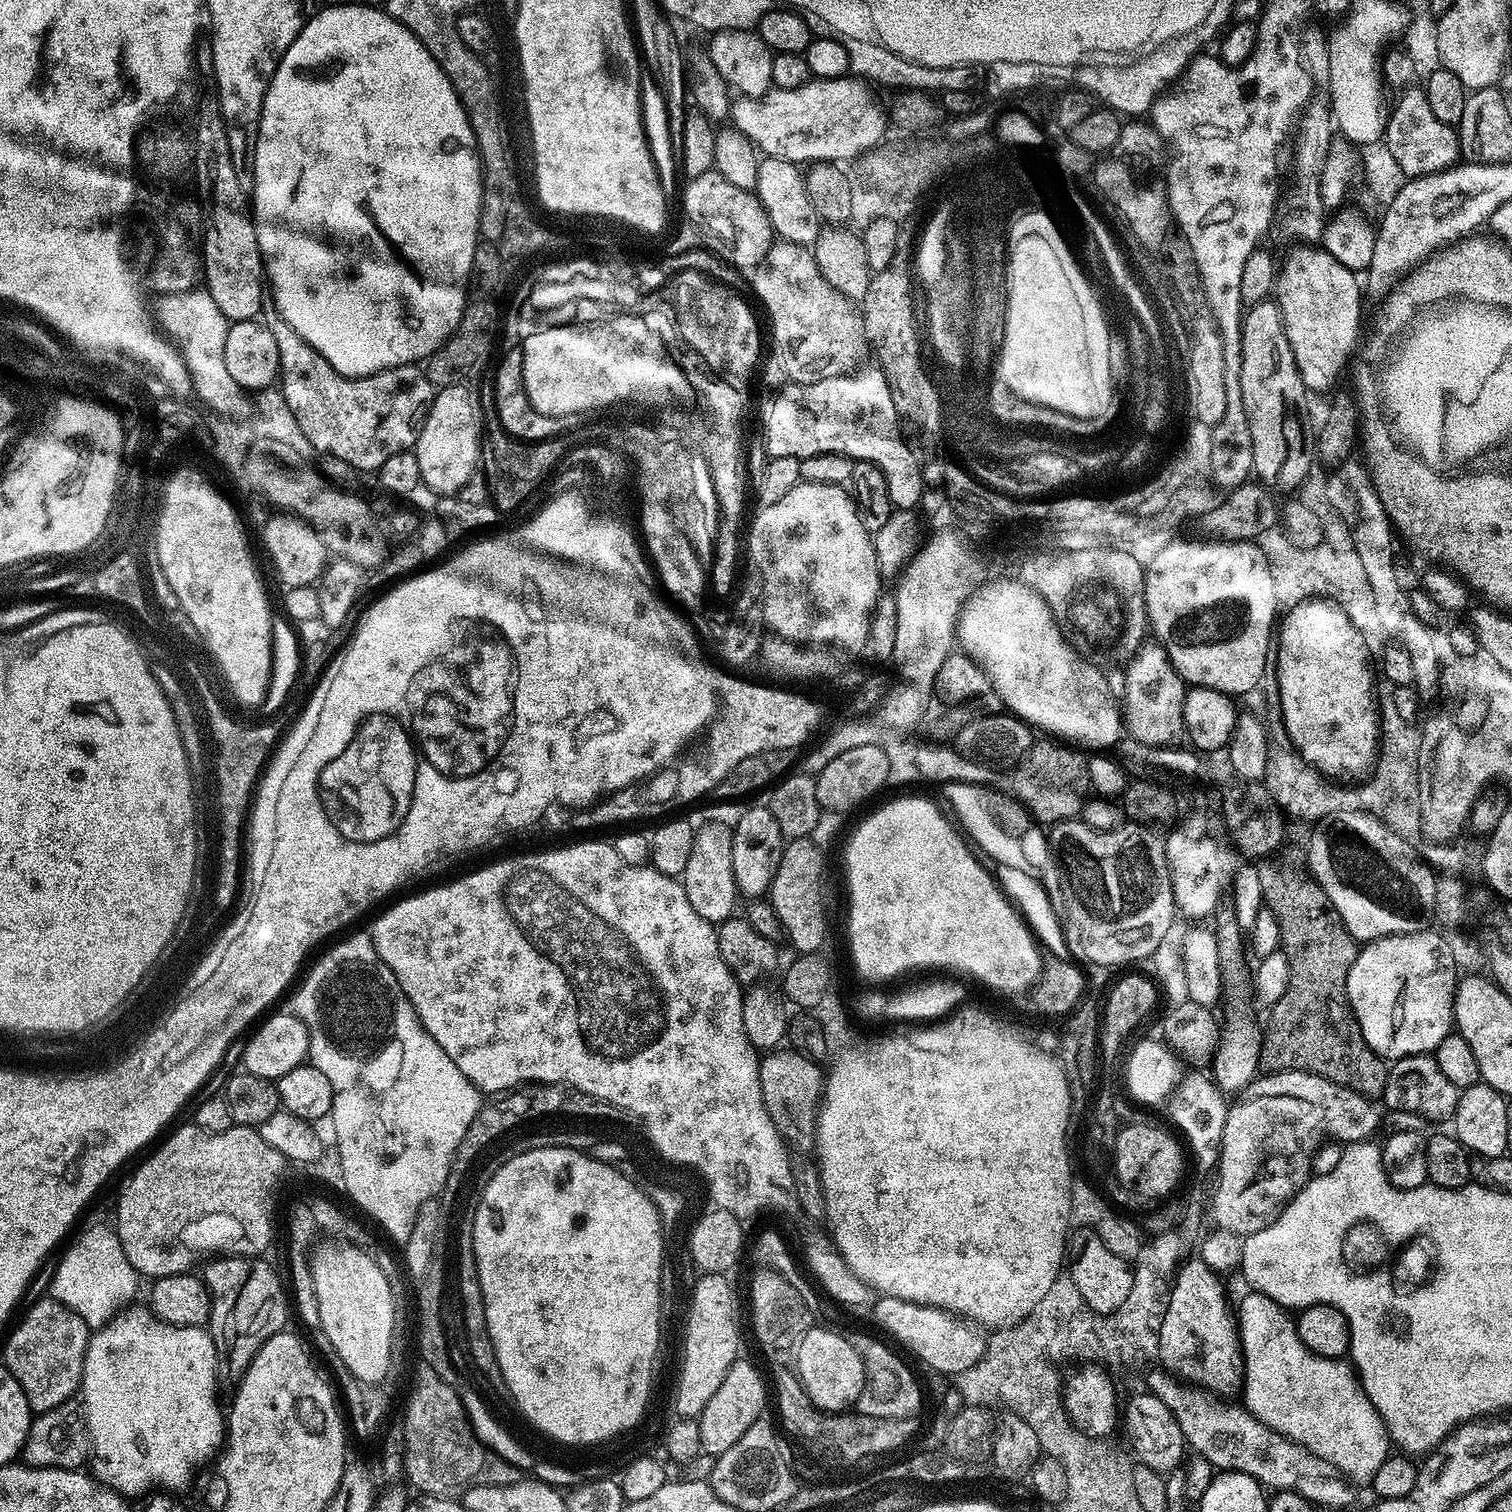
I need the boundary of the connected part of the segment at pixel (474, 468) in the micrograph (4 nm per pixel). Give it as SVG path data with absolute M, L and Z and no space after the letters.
M469 385L439 389L432 397L414 449L421 485L436 492L437 497L456 496L466 486L466 478L477 475L481 463L481 429L480 397Z

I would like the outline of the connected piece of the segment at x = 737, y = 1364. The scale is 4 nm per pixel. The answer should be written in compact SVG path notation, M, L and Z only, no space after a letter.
M738 1358L730 1366L726 1378L722 1378L722 1386L718 1386L714 1398L706 1402L706 1406L700 1411L698 1417L702 1430L702 1453L714 1457L726 1454L750 1426L760 1419L760 1415L766 1409L770 1400L770 1392L764 1389L764 1380L760 1372L745 1358Z

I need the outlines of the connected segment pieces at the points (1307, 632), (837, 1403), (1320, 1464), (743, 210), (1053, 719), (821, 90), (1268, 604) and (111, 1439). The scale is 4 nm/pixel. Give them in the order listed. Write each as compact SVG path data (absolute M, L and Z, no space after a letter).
M1329 599L1303 600L1287 609L1285 616L1288 617L1284 625L1283 620L1279 625L1278 643L1275 645L1276 672L1280 687L1281 718L1292 747L1324 778L1345 776L1345 781L1352 782L1356 780L1355 776L1367 777L1376 765L1380 750L1381 723L1372 668L1368 665L1370 655L1359 627Z
M813 1326L802 1338L794 1355L794 1371L804 1392L814 1407L823 1412L838 1412L851 1409L864 1389L864 1367L858 1350L850 1346L845 1333L831 1332L828 1328Z
M1191 1386L1187 1392L1180 1392L1180 1396L1176 1396L1176 1392L1172 1392L1172 1396L1164 1396L1162 1402L1166 1400L1166 1406L1180 1423L1185 1445L1195 1455L1208 1460L1213 1469L1250 1474L1265 1489L1297 1492L1314 1506L1344 1508L1351 1502L1353 1485L1336 1468L1300 1444L1267 1428L1247 1407L1231 1407L1228 1405L1231 1403L1221 1402L1207 1391Z
M715 170L702 174L698 178L688 180L684 188L684 212L688 215L687 223L703 233L703 239L714 249L721 260L727 260L734 268L755 270L766 258L766 254L774 243L774 233L770 226L770 218L756 196L755 191L734 186L734 182L726 182L722 174Z
M1023 580L987 582L975 588L960 606L954 640L959 651L988 676L991 691L999 696L1001 705L1033 729L1041 728L1049 737L1059 738L1084 750L1115 749L1125 735L1122 708L1117 697L1116 700L1112 697L1112 688L1100 669L1103 667L1081 655L1071 639L1066 638L1048 603Z
M849 74L833 80L817 80L798 86L798 90L772 88L763 96L740 96L733 99L730 109L731 123L750 138L764 156L788 160L801 166L809 162L842 162L853 153L861 153L875 148L885 139L884 131L890 128L886 108L880 105L878 97L872 93L873 85L866 79Z
M1178 539L1165 543L1165 548L1157 547L1146 564L1144 605L1151 635L1156 635L1153 637L1164 645L1174 670L1185 685L1243 698L1261 687L1266 652L1273 643L1277 623L1276 591L1267 558L1256 542L1247 540L1194 544Z
M134 1306L120 1308L88 1337L80 1380L104 1380L104 1384L108 1384L108 1392L100 1392L100 1400L85 1396L92 1388L79 1390L90 1445L90 1472L103 1487L125 1498L144 1496L147 1492L152 1494L160 1487L165 1488L165 1493L176 1494L172 1492L186 1487L192 1475L221 1451L226 1440L226 1416L222 1408L220 1412L220 1404L216 1401L216 1347L212 1333L203 1327L167 1324L152 1312L151 1307L130 1307Z

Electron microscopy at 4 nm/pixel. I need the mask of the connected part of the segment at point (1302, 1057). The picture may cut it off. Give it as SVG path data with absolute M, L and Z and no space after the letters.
M1264 862L1259 865L1260 877L1262 878L1262 894L1264 895L1264 904L1274 914L1274 918L1278 920L1278 930L1280 931L1280 948L1286 954L1286 958L1290 964L1290 982L1286 986L1286 994L1282 994L1282 998L1278 998L1278 1002L1273 1004L1268 1016L1268 1028L1263 1029L1263 1040L1261 1042L1260 1063L1268 1072L1278 1072L1282 1070L1304 1070L1309 1071L1312 1075L1320 1075L1322 1078L1329 1079L1330 1082L1336 1083L1338 1086L1349 1088L1356 1091L1362 1096L1369 1098L1383 1097L1386 1090L1386 1078L1388 1077L1389 1065L1384 1057L1377 1054L1372 1047L1366 1042L1366 1038L1362 1034L1362 1030L1358 1026L1356 1016L1352 1013L1352 1007L1348 1005L1348 975L1350 974L1350 966L1356 961L1358 951L1358 941L1346 930L1346 926L1342 922L1342 918L1338 914L1338 910L1334 910L1334 906L1330 902L1330 898L1326 898L1326 894L1322 890L1322 886L1315 883L1311 872L1300 868L1296 864L1268 864L1272 862Z

